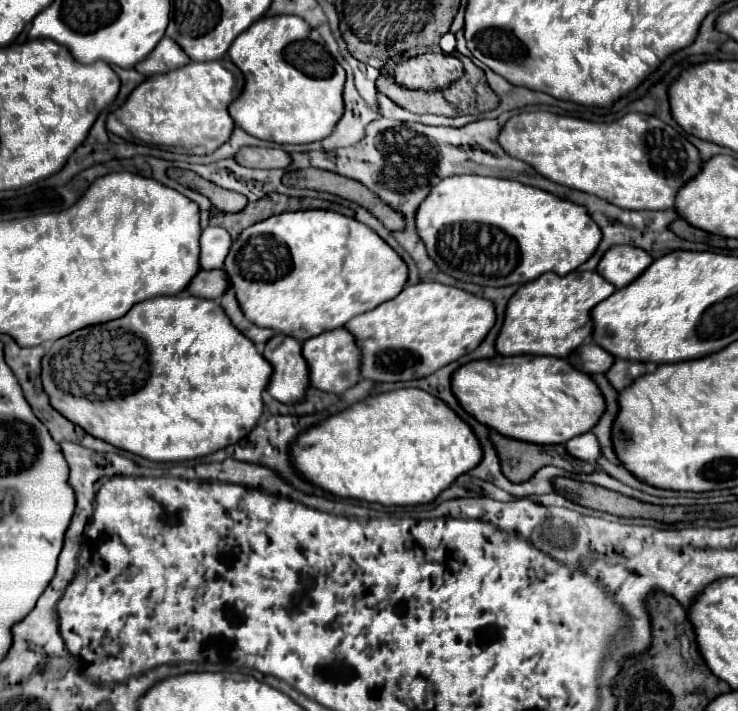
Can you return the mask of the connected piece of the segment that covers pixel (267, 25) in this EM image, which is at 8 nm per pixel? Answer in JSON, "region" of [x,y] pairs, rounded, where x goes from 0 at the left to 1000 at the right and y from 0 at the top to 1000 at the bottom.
{"region":[[[373,21],[373,24],[354,24],[316,58],[310,66],[313,86],[327,97],[332,108],[329,131],[310,148],[310,159],[329,184],[343,193],[373,198],[373,201],[424,201],[443,193],[451,176],[462,167],[465,153],[465,117],[467,100],[465,94],[449,80],[449,75],[421,52],[421,38],[400,21]]]}

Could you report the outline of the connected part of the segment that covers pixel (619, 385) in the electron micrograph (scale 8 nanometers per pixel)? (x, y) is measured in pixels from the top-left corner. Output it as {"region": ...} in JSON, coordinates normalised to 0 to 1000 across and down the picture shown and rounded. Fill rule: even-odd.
{"region":[[[836,505],[828,519],[820,525],[820,530],[825,533],[825,539],[839,550],[847,547],[847,541],[852,541],[855,536],[860,536],[863,530],[874,527],[874,513],[871,511],[860,511],[860,508],[841,508]]]}

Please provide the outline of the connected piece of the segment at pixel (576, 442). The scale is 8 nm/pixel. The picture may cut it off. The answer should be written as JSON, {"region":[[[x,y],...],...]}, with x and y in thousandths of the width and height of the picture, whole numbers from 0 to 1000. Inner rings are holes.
{"region":[[[790,609],[771,617],[771,623],[766,623],[766,632],[774,643],[787,648],[806,648],[812,643],[812,623],[809,615],[804,615],[801,609]]]}

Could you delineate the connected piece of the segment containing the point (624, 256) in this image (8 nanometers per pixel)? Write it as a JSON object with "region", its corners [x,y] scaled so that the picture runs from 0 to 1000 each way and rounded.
{"region":[[[833,345],[812,367],[809,384],[820,395],[841,406],[860,395],[882,370],[885,361],[877,353],[858,345]]]}

